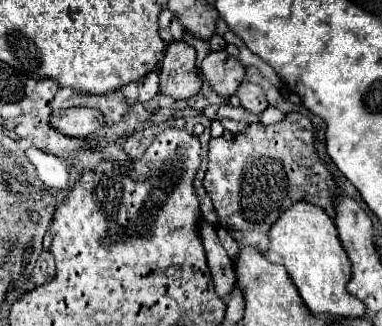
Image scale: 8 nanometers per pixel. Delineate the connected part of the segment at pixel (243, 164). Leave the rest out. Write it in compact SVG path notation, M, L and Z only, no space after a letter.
M287 113L279 123L261 127L259 123L253 123L247 127L245 133L233 137L233 139L211 139L209 141L209 163L203 177L203 187L207 195L213 201L213 209L225 229L231 231L233 239L241 245L255 245L259 251L267 251L269 247L269 229L277 221L277 217L295 205L297 201L307 201L323 211L327 211L329 217L335 217L333 209L333 195L337 193L337 185L327 171L327 167L317 157L315 145L313 145L313 127L311 121L301 113Z

